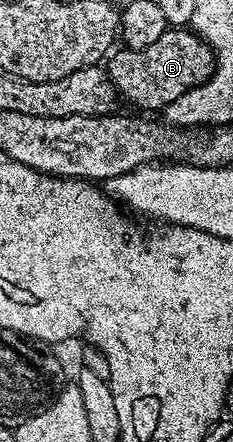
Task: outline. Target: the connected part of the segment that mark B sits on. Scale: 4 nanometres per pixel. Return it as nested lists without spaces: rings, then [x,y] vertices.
[[[169,27],[161,39],[156,39],[149,43],[149,47],[144,49],[120,48],[121,51],[112,52],[105,68],[107,74],[111,76],[111,81],[115,85],[115,92],[120,98],[123,97],[131,105],[136,105],[136,110],[147,111],[143,109],[166,110],[168,105],[173,104],[185,91],[205,83],[215,74],[215,51],[212,46],[208,45],[198,33],[187,27]]]

